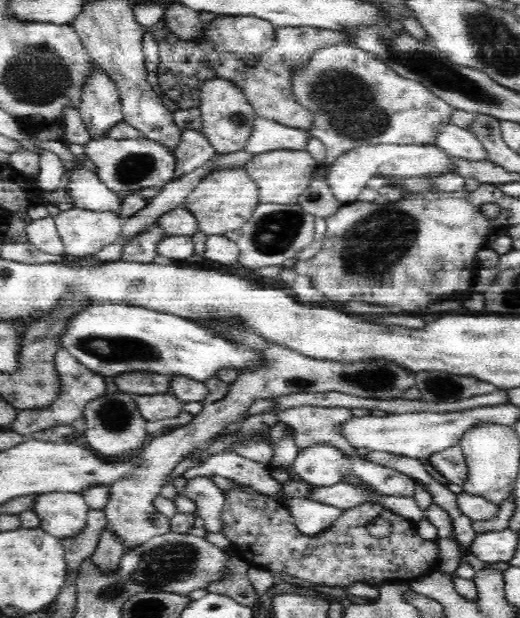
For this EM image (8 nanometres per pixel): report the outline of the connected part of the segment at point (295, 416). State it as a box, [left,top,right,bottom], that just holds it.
[278,405,356,457]

